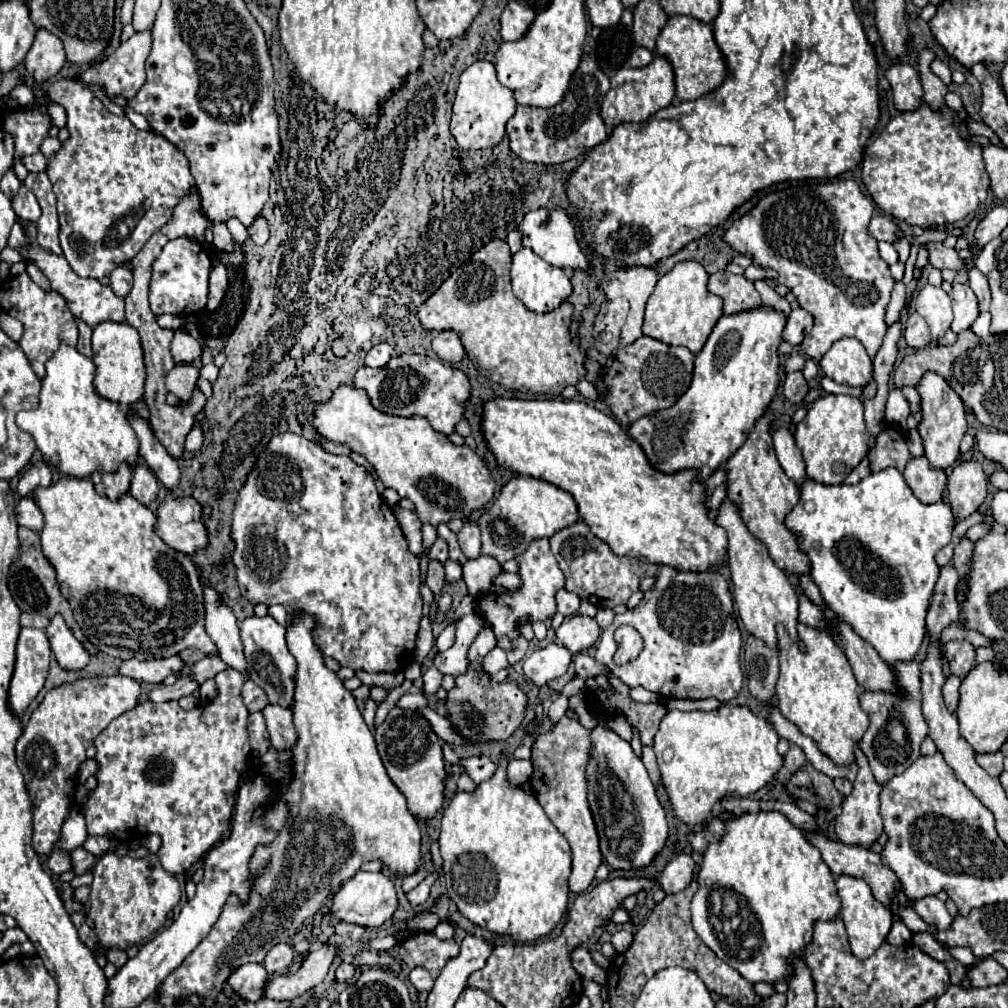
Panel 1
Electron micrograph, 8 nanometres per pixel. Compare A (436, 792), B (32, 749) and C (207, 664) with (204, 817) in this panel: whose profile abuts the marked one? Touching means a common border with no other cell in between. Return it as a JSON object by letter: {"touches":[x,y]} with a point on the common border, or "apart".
{"A":"apart","B":{"touches":[113,719]},"C":{"touches":[220,671]}}

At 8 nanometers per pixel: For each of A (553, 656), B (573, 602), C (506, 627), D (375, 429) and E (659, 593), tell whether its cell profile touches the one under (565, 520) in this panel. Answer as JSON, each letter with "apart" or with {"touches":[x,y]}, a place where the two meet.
{"A":"apart","B":"apart","C":{"touches":[530,544]},"D":{"touches":[485,506]},"E":"apart"}

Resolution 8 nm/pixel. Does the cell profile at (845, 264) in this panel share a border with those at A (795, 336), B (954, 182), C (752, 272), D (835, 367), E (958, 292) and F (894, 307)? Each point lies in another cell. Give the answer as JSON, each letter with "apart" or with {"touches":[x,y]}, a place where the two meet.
{"A":{"touches":[813,323]},"B":{"touches":[869,196]},"C":{"touches":[765,268]},"D":{"touches":[847,337]},"E":"apart","F":{"touches":[888,303]}}

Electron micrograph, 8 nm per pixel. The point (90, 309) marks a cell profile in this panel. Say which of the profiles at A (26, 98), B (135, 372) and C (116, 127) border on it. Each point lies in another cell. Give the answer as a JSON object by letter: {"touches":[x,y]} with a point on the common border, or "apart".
{"A":"apart","B":{"touches":[109,320]},"C":{"touches":[75,271]}}

